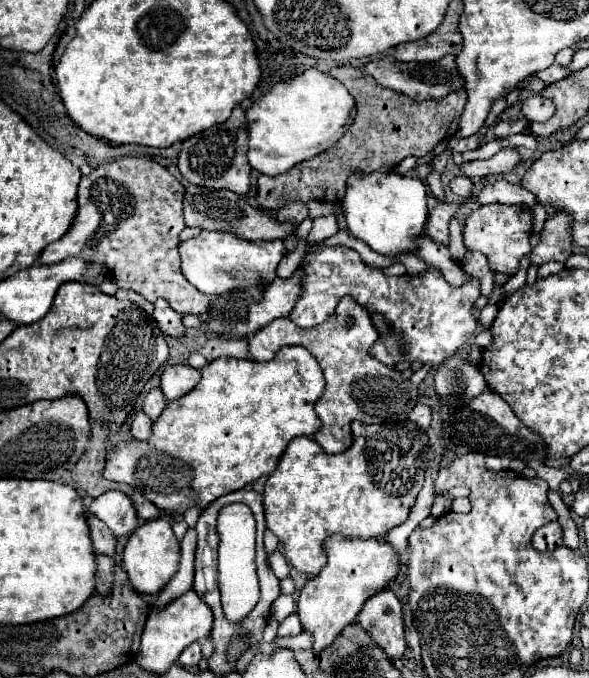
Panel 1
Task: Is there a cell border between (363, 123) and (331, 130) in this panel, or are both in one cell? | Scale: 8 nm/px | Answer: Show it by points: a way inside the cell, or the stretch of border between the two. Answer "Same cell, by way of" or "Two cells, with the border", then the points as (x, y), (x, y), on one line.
Two cells, with the border (292, 168), (298, 162), (303, 162), (307, 158), (313, 158), (336, 144), (348, 131), (356, 117), (357, 110), (353, 96), (339, 80), (329, 75)

